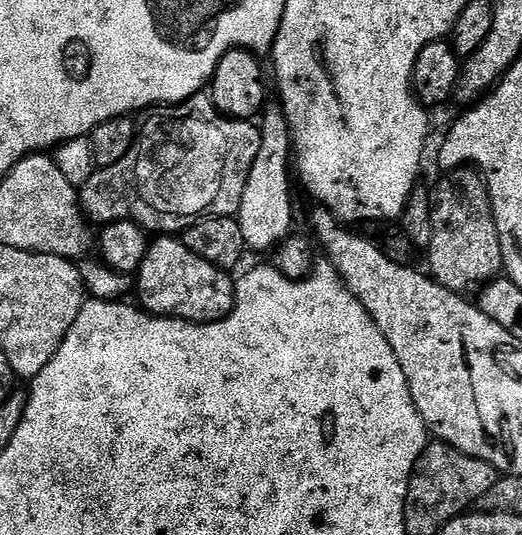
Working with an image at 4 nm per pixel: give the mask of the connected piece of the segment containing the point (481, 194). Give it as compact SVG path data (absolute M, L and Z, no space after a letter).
M458 166L453 170L455 172L448 173L432 188L432 242L428 249L428 272L439 284L453 292L466 294L469 288L477 289L503 271L502 247L490 205L490 192L482 173L470 166Z

